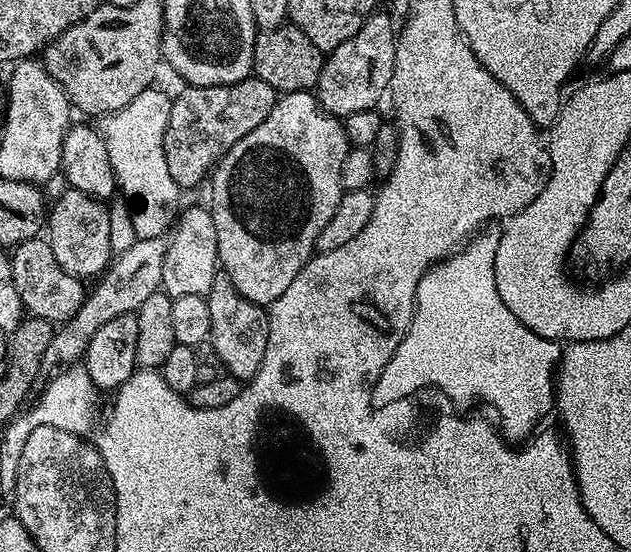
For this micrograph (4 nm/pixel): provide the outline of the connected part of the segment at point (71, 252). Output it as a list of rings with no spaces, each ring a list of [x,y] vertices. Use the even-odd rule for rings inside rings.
[[[68,189],[64,196],[51,204],[46,216],[46,238],[54,257],[66,273],[81,277],[99,276],[111,264],[114,254],[110,245],[108,207],[86,193]]]

